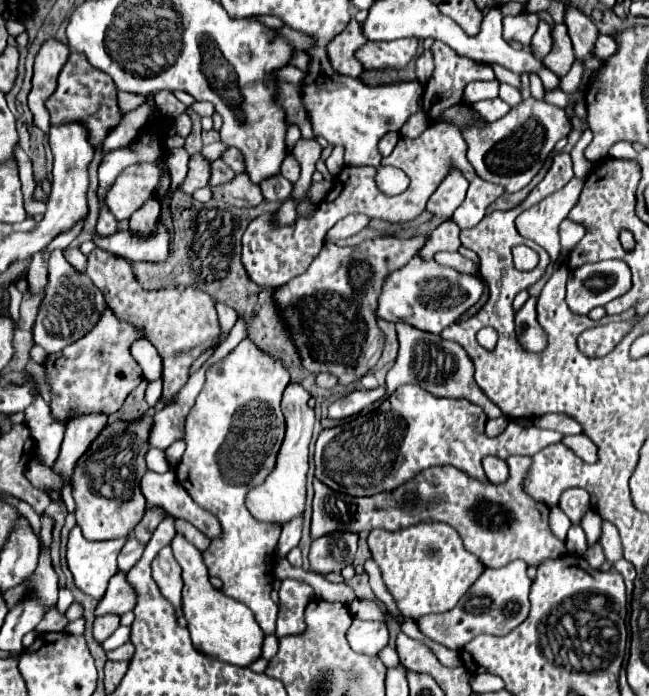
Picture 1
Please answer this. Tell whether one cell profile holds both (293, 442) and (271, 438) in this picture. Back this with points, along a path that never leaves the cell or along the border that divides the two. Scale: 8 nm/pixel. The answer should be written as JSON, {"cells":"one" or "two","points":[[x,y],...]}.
{"cells":"two","points":[[252,489],[264,483],[268,474],[275,468],[276,458],[285,436],[285,418],[280,404],[284,390],[288,386]]}

